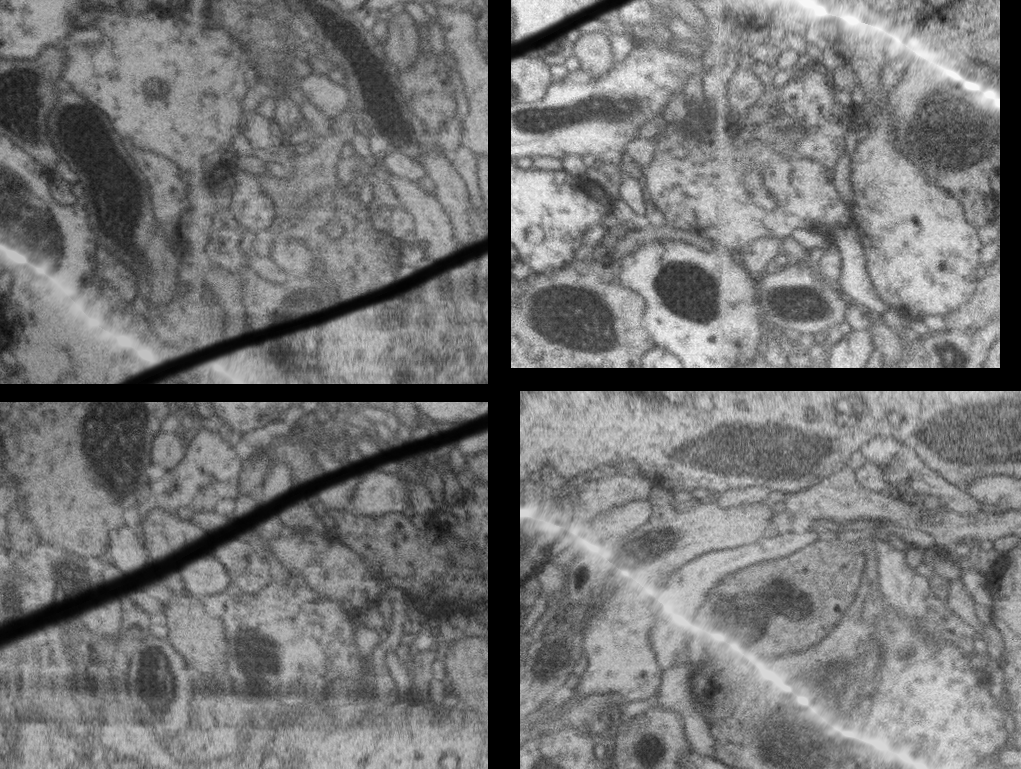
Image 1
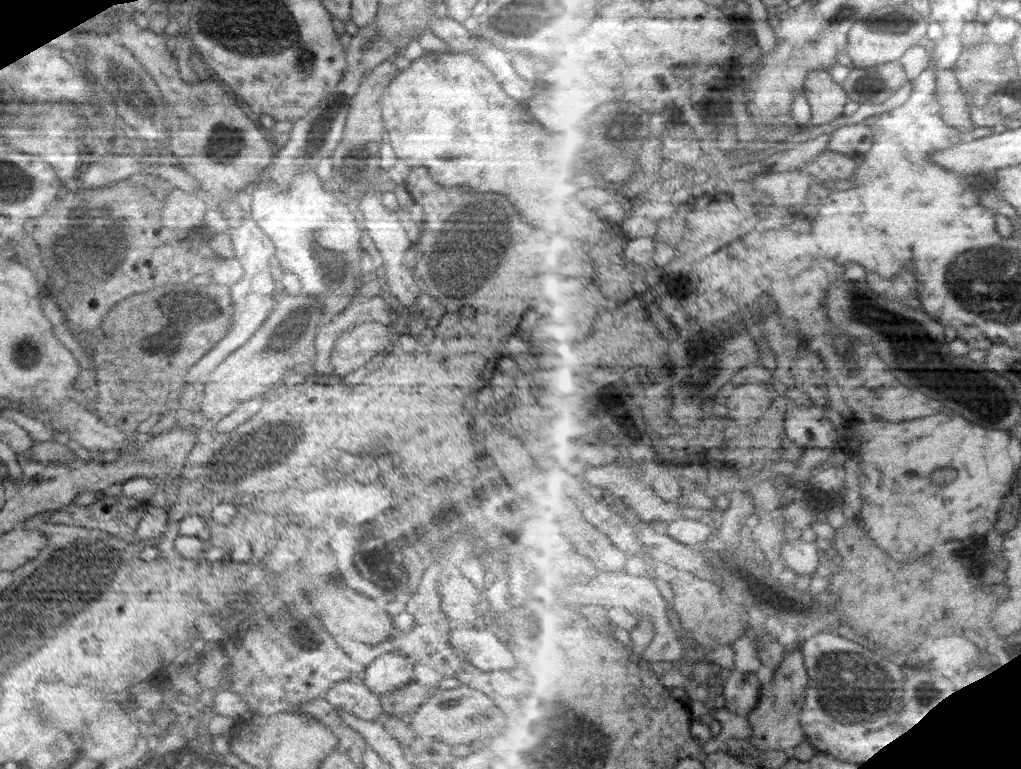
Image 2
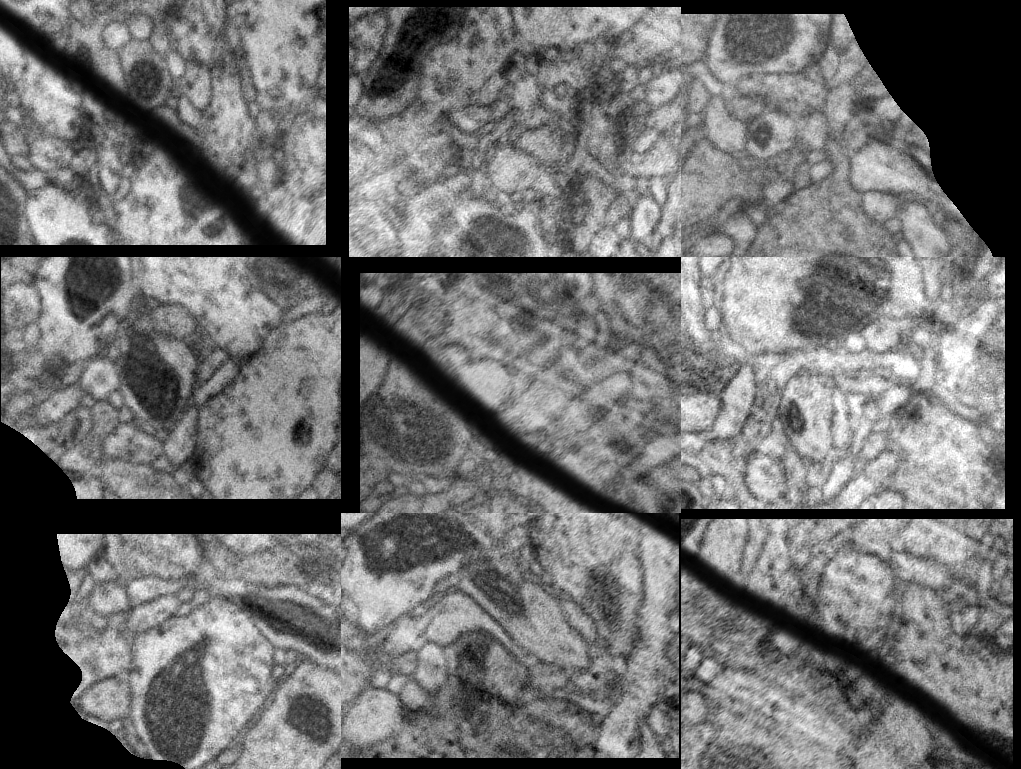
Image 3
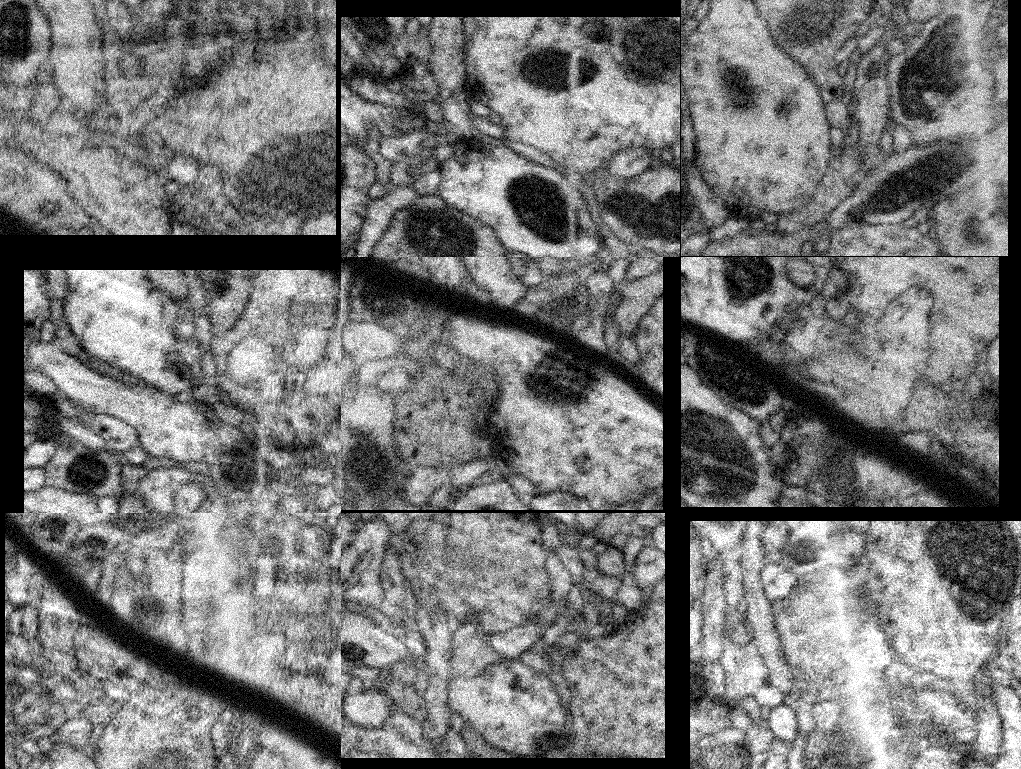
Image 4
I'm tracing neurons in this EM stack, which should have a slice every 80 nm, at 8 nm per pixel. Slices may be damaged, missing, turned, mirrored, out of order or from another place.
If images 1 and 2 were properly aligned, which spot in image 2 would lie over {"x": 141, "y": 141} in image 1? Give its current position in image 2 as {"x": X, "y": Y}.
{"x": 932, "y": 421}

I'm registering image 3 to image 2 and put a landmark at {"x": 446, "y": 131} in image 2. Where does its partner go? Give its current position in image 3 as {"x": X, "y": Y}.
{"x": 275, "y": 440}

